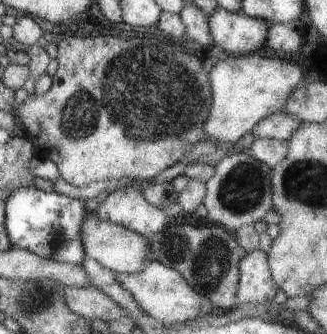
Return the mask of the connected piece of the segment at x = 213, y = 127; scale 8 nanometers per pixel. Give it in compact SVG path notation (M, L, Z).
M252 52L219 60L208 73L213 101L206 121L206 132L209 140L217 142L237 142L267 116L283 110L290 93L303 81L303 67L297 61L261 57Z

